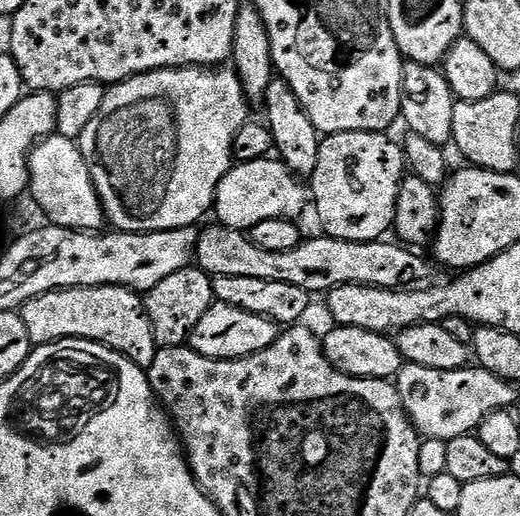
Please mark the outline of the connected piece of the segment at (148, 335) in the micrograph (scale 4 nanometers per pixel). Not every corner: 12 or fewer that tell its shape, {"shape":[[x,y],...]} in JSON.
{"shape":[[122,285],[56,289],[20,310],[34,346],[98,341],[143,370],[159,348]]}

